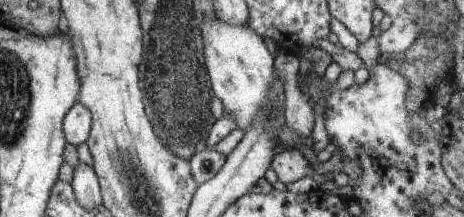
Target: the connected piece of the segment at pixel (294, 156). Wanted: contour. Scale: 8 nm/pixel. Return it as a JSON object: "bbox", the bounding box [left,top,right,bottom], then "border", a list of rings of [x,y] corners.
{"bbox":[272,148,317,185],"border":[[[288,148],[276,154],[272,169],[277,174],[277,179],[285,185],[293,184],[305,176],[313,178],[317,174],[309,160],[301,154],[301,150],[294,148]]]}

